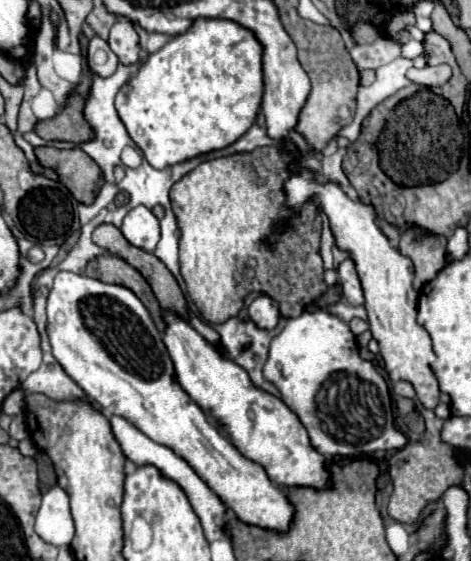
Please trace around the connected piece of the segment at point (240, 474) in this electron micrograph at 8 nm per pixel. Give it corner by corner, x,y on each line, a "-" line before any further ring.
61,271
55,277
53,289
47,299
47,319
49,319
47,333
55,359
61,363
65,373
87,393
91,401
95,401
103,411
127,419
145,435
149,435
153,441
181,455
195,469
195,473
209,485
209,489
217,493
219,499
235,511
239,521
261,529
277,531
279,535
289,531
289,527
293,525
295,507
293,503
289,503
287,491
271,483
261,465
243,457
235,449
235,445
229,439
225,439
213,423
207,421
207,415
201,411
201,407
181,389
181,385
175,379
175,367
165,349
165,343
149,311
137,299
137,295
133,295
133,291
121,285
109,285
91,279
81,273

